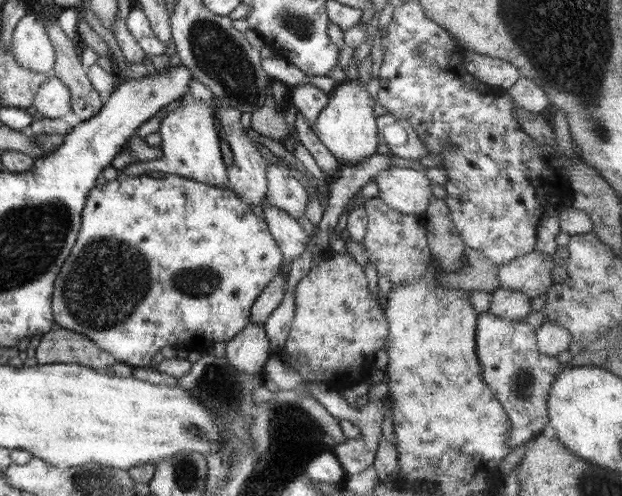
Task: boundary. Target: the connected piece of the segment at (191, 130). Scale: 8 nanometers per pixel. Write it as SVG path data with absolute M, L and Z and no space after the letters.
M185 98L182 106L178 106L173 112L168 112L160 122L160 136L162 158L132 163L121 172L130 176L138 176L147 171L160 171L168 174L190 177L192 180L203 182L216 188L227 188L227 166L223 162L220 142L222 135L214 126L212 108L202 101Z

